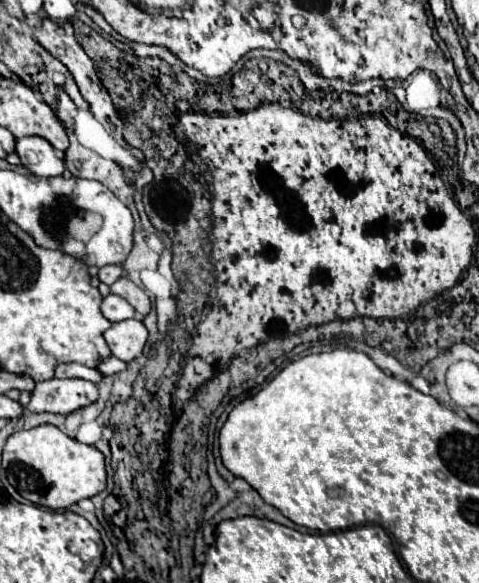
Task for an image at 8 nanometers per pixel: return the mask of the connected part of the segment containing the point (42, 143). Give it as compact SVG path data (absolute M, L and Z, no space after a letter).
M22 137L22 139L18 139L16 151L20 155L22 165L38 177L62 175L62 171L66 169L64 159L42 137Z

